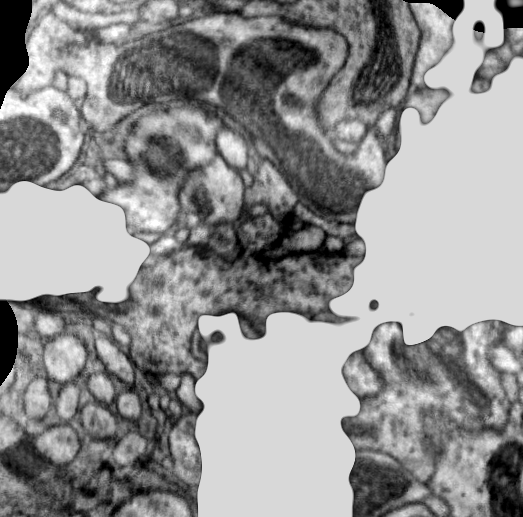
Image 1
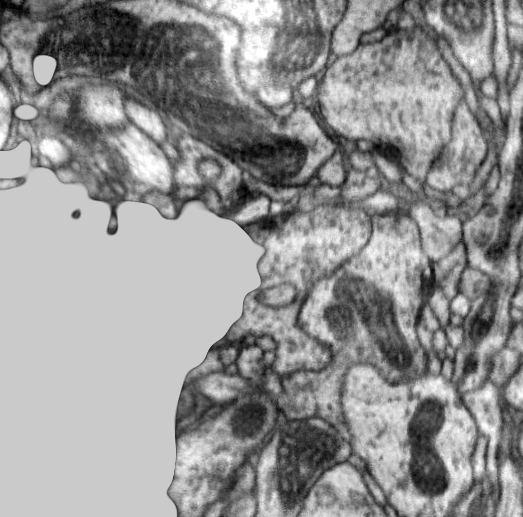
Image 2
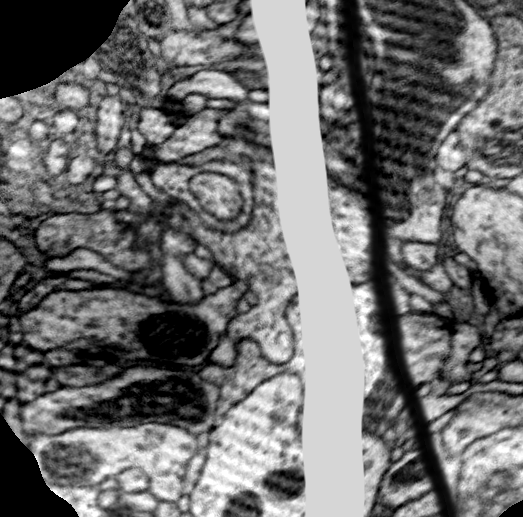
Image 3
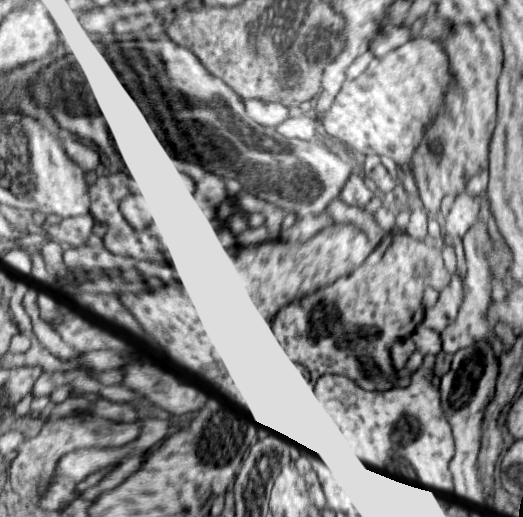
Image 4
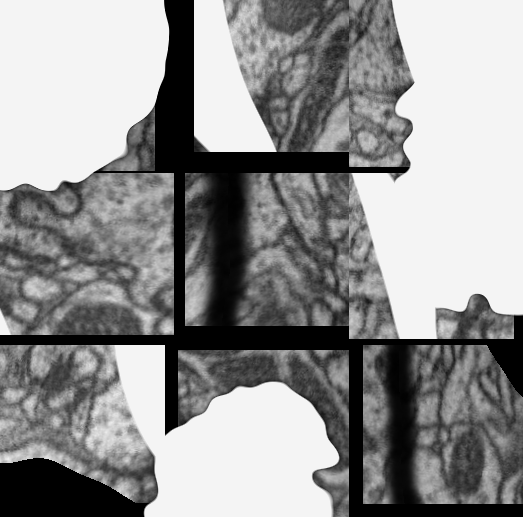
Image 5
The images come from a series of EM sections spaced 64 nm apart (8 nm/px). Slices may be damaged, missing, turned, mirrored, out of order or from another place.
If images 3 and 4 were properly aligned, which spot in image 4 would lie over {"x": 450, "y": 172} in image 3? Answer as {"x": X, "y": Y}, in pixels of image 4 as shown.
{"x": 289, "y": 124}

